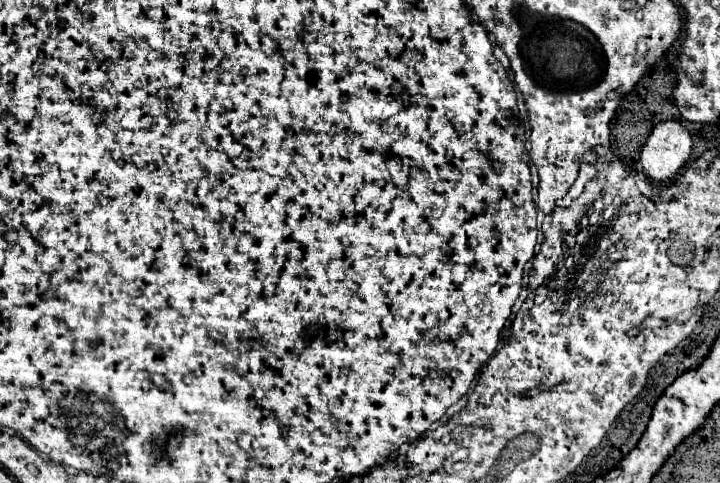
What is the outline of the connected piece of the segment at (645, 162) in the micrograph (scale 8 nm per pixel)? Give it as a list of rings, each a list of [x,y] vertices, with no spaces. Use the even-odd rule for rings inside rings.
[[[666,120],[656,124],[656,128],[652,130],[642,148],[640,162],[652,180],[666,182],[686,166],[690,154],[690,132],[680,122]]]

